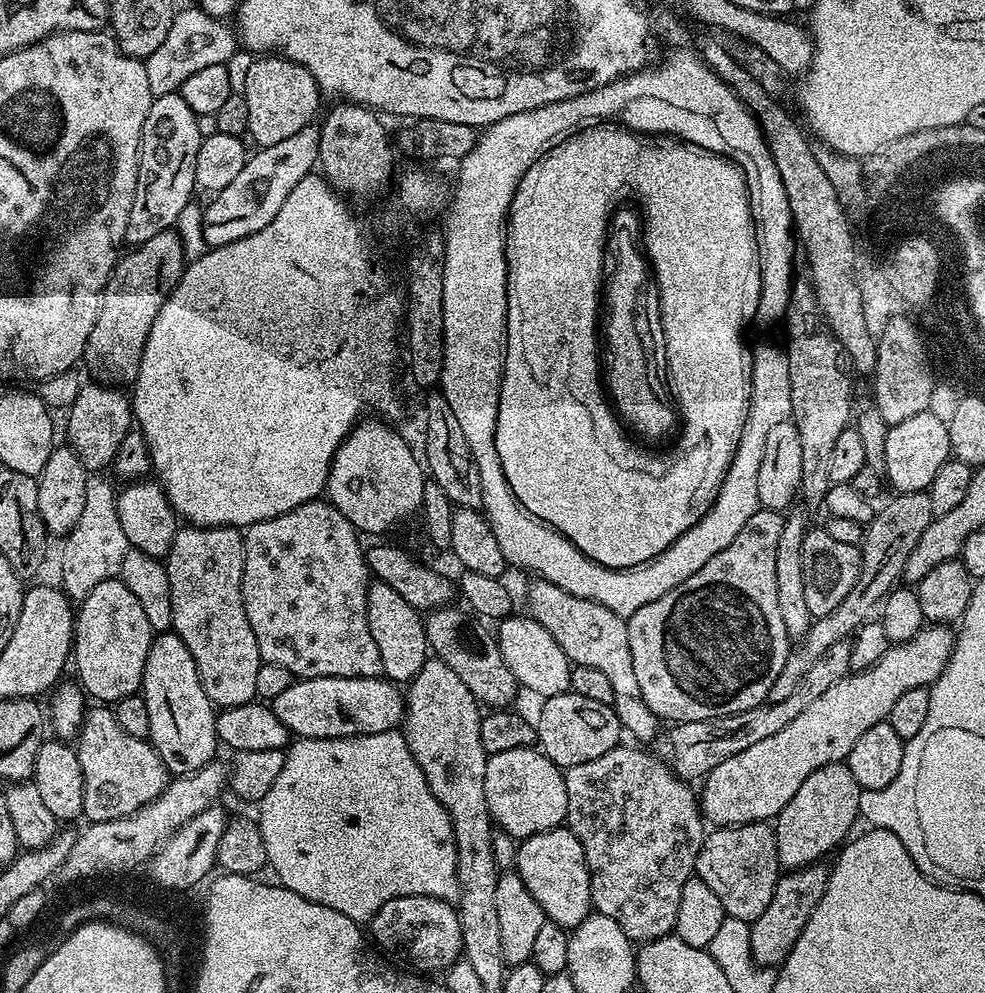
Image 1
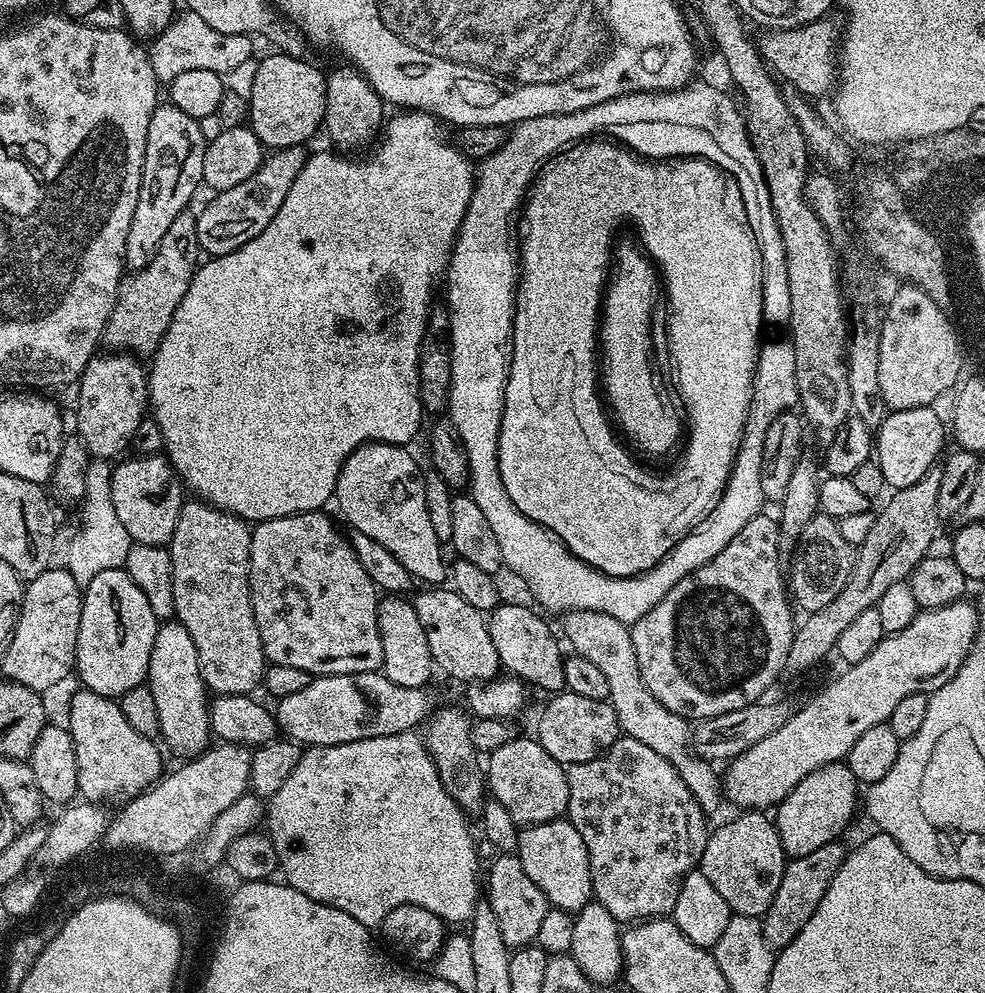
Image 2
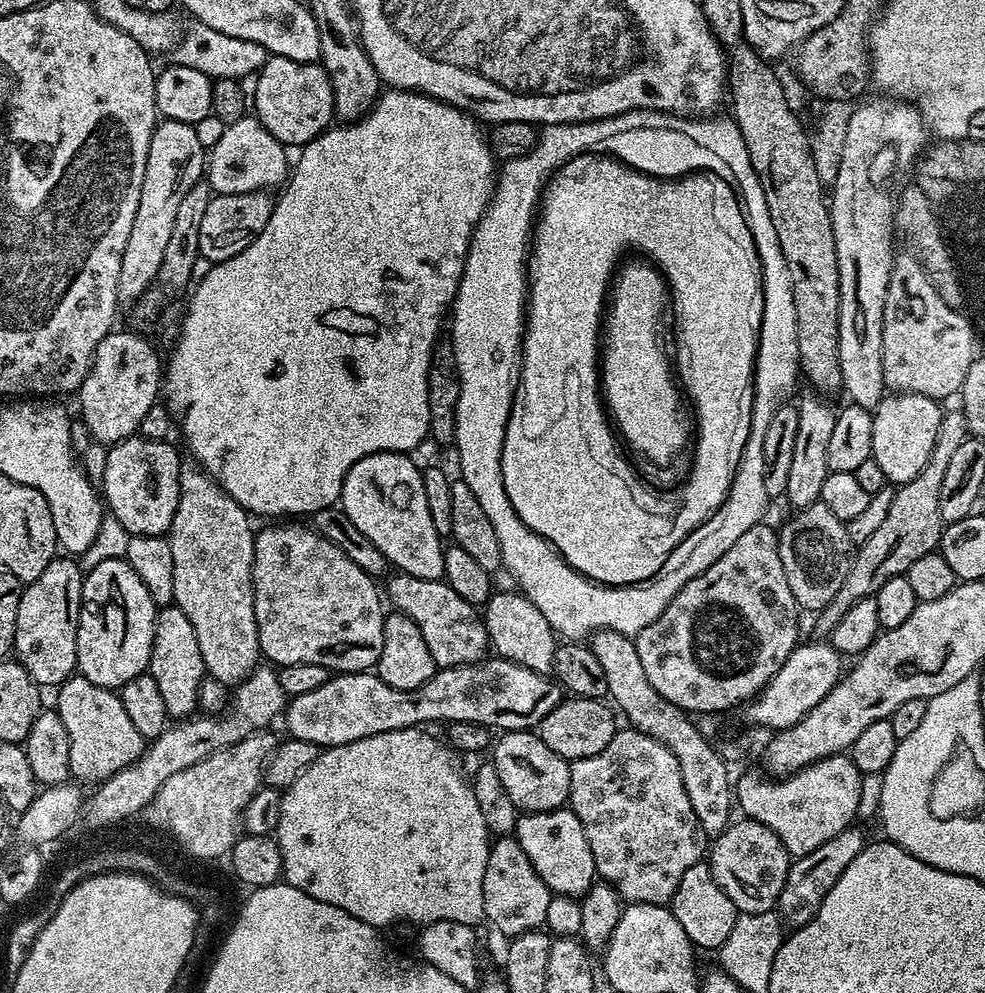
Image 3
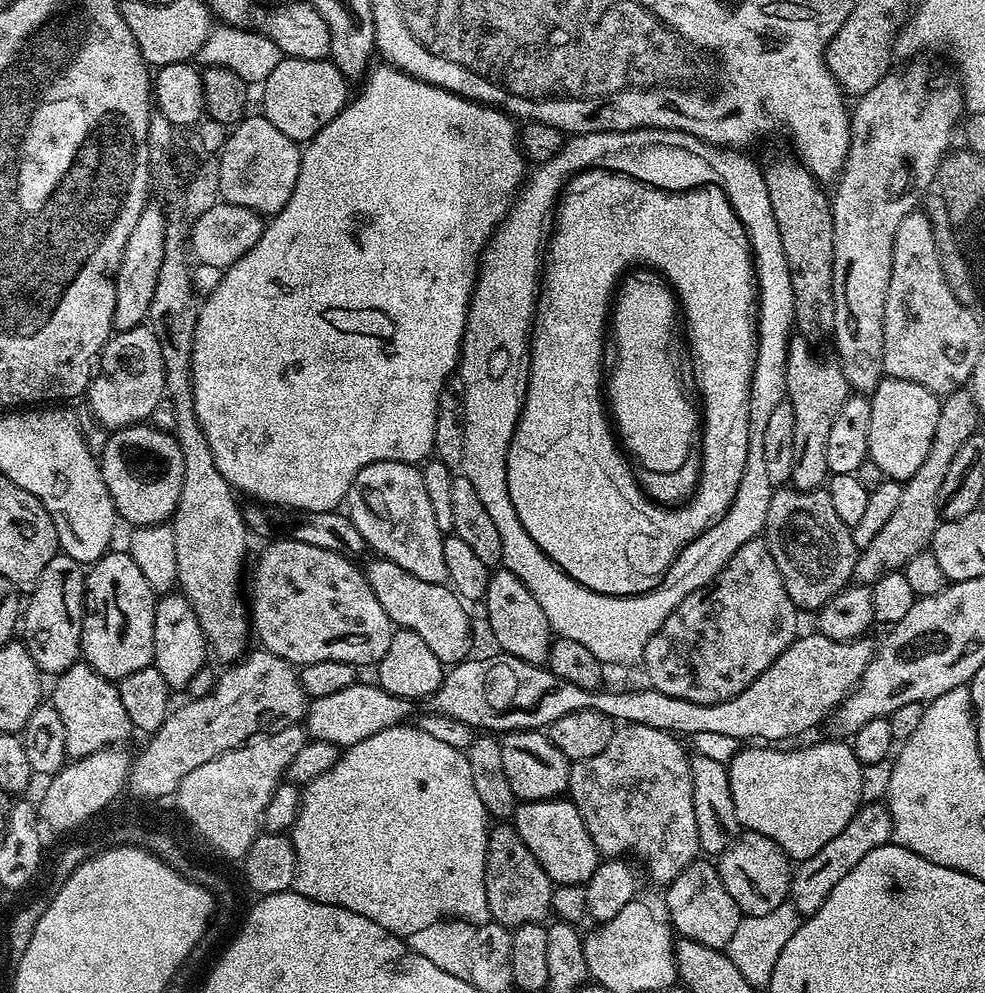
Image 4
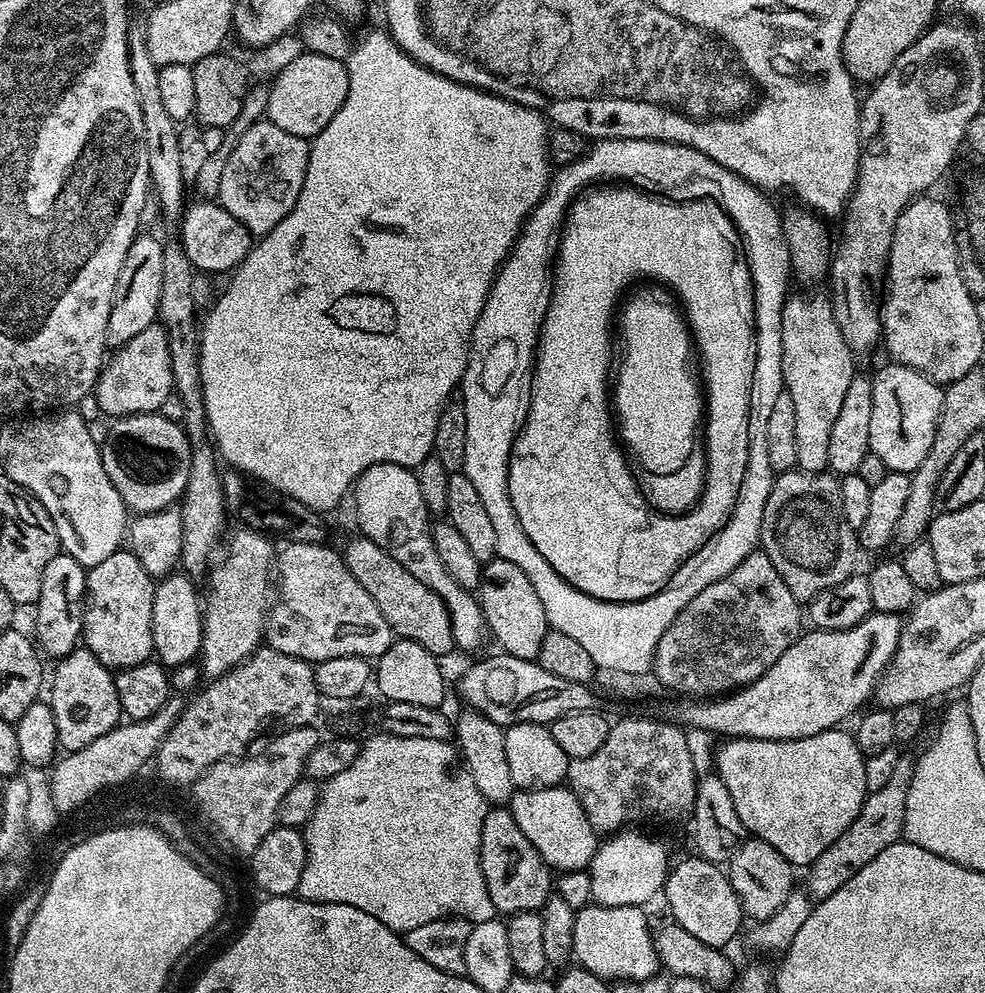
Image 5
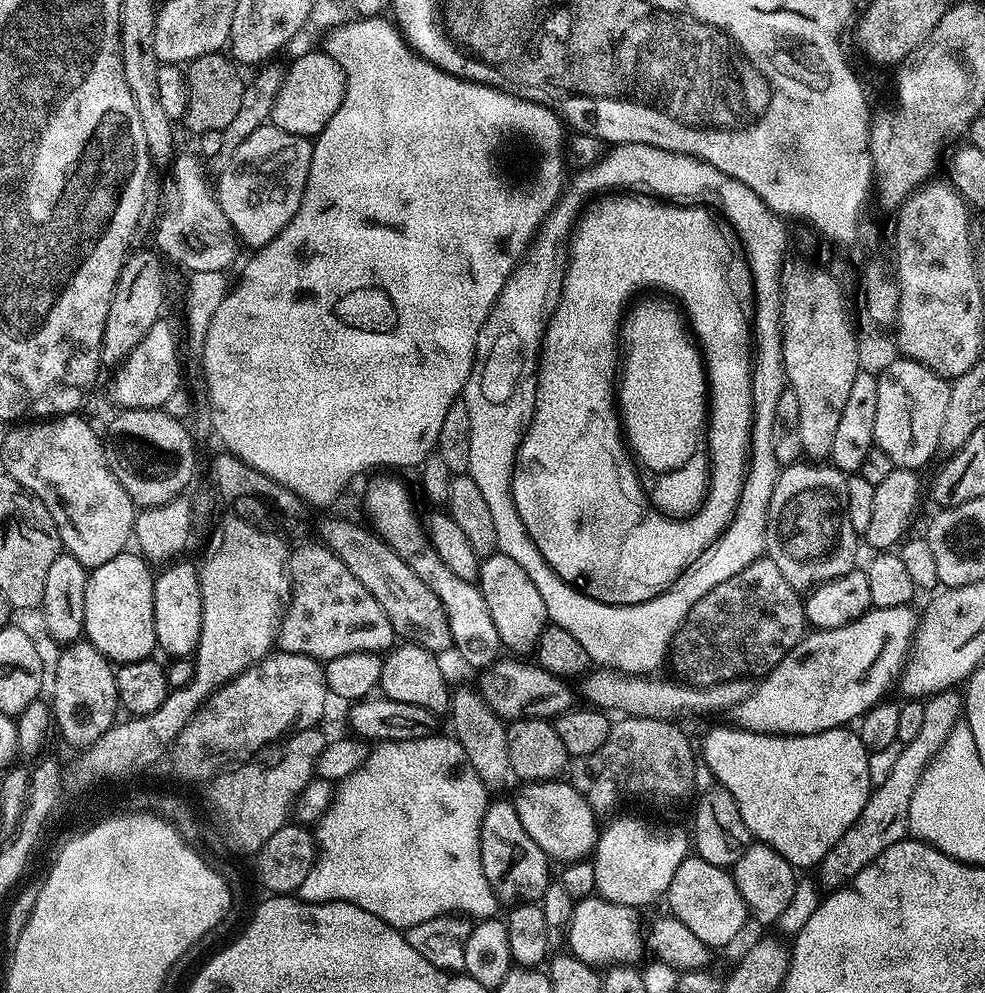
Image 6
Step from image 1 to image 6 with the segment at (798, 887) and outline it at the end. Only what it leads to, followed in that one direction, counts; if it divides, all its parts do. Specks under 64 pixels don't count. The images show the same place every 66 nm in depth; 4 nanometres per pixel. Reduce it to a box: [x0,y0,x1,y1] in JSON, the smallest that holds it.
[818,690,964,890]

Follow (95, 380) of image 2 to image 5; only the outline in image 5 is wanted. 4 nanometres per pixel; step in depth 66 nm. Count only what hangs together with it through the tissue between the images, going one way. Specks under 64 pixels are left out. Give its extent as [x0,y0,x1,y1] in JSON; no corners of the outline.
[94,323,173,418]

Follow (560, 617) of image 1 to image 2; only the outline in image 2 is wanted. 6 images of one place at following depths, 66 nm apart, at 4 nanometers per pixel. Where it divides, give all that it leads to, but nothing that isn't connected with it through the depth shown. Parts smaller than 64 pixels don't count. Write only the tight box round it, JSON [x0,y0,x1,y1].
[563,610,725,814]

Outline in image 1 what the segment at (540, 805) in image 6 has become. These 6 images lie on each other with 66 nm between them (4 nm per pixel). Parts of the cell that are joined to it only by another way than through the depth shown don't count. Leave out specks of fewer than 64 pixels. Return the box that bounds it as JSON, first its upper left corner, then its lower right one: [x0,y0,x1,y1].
[515,826,593,930]

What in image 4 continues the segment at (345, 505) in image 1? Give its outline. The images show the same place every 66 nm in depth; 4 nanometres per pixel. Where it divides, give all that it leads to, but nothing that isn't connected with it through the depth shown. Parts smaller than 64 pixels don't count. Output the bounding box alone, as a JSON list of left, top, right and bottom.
[346,462,446,583]

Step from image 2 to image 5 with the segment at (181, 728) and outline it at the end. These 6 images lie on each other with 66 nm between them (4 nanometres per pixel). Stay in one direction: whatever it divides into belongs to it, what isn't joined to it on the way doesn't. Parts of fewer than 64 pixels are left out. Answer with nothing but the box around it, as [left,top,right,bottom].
[152,574,204,669]

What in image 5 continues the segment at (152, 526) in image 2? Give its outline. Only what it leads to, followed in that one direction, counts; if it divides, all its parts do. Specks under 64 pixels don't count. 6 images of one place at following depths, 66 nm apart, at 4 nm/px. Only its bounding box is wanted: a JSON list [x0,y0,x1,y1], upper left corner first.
[100,412,191,513]

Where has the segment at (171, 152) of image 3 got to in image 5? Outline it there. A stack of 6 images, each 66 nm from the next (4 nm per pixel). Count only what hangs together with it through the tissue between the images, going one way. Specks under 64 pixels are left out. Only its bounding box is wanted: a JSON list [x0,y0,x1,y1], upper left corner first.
[108,234,165,349]

